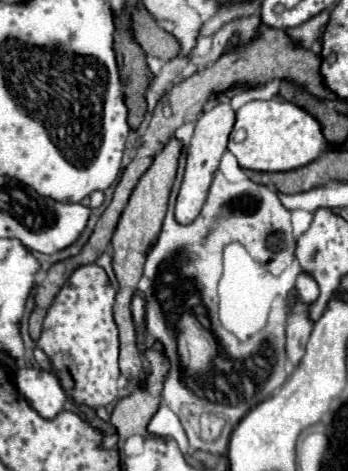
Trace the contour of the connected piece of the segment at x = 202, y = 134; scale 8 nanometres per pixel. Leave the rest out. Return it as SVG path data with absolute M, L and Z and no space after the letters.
M217 102L209 106L201 114L201 118L195 122L195 134L187 146L187 168L185 168L183 184L177 196L177 204L175 204L175 220L179 224L191 224L199 216L203 202L207 198L207 190L211 186L213 174L219 166L223 152L227 150L227 140L229 140L233 124L235 124L235 110L227 102Z

